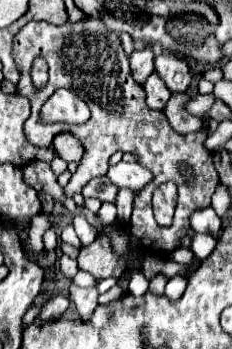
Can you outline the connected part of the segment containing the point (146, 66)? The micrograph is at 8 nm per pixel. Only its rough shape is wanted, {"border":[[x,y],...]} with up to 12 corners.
{"border":[[152,48],[130,54],[132,78],[144,84],[154,72]]}

